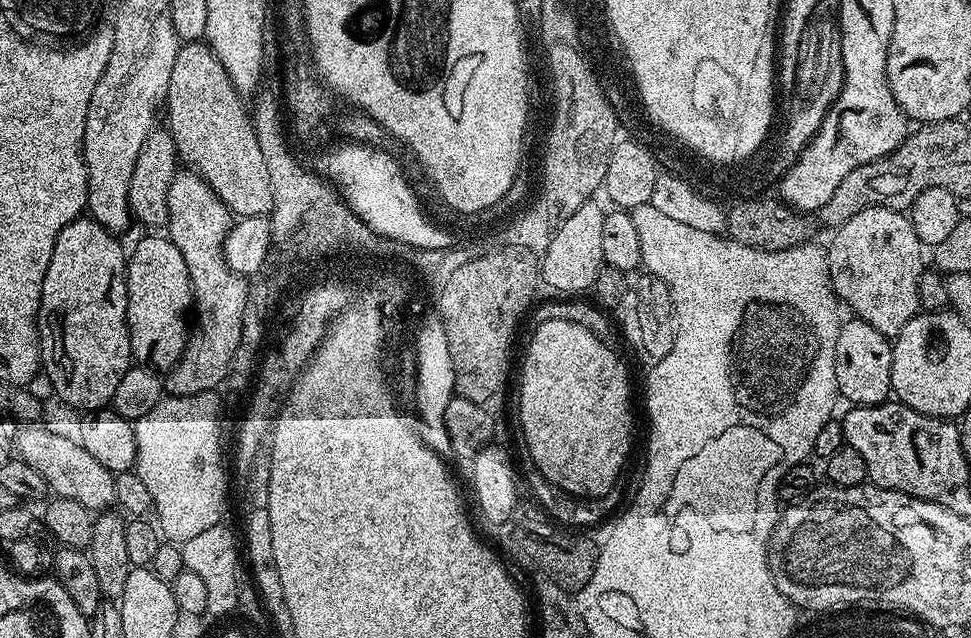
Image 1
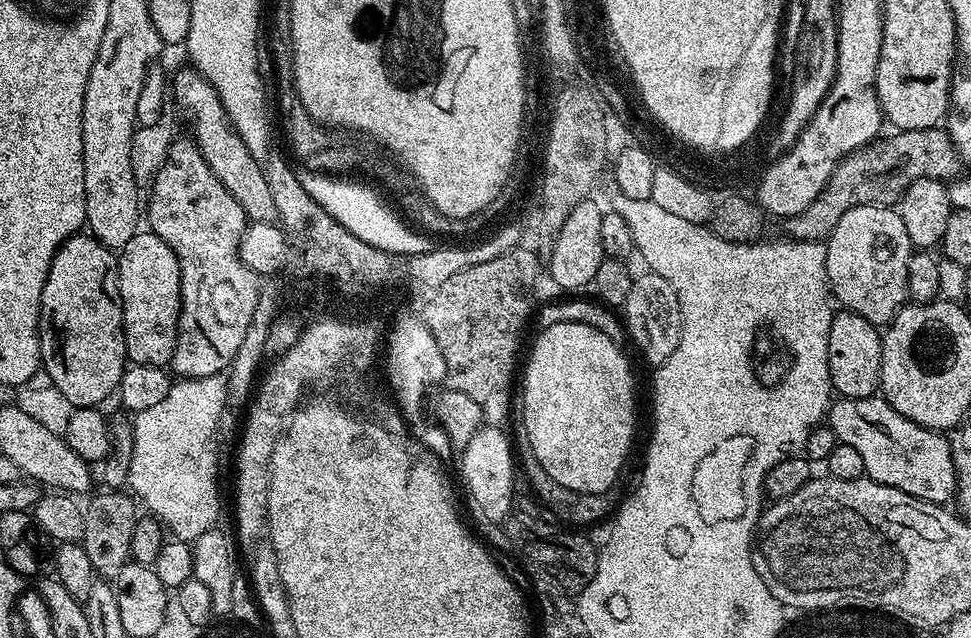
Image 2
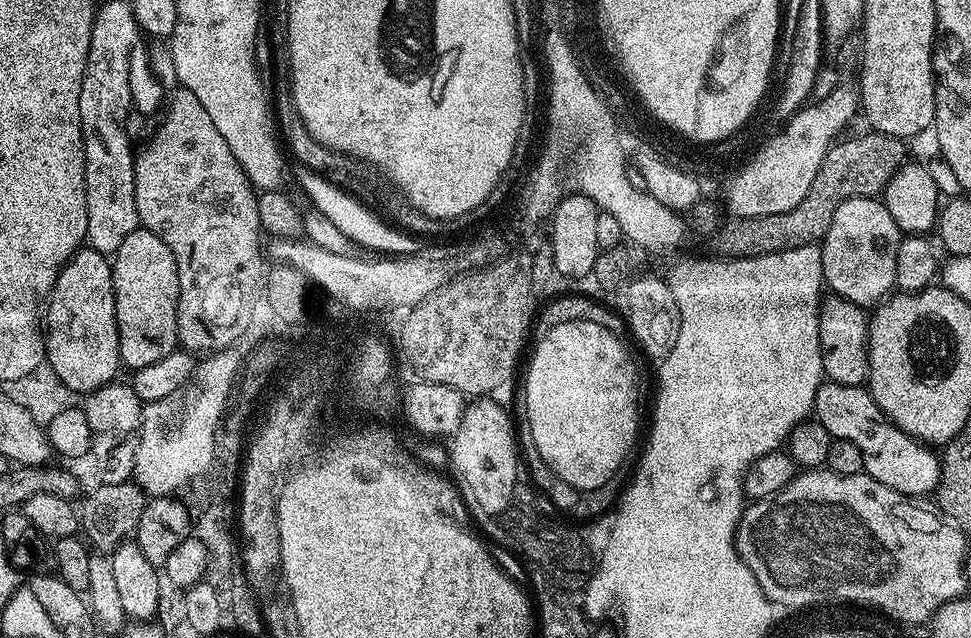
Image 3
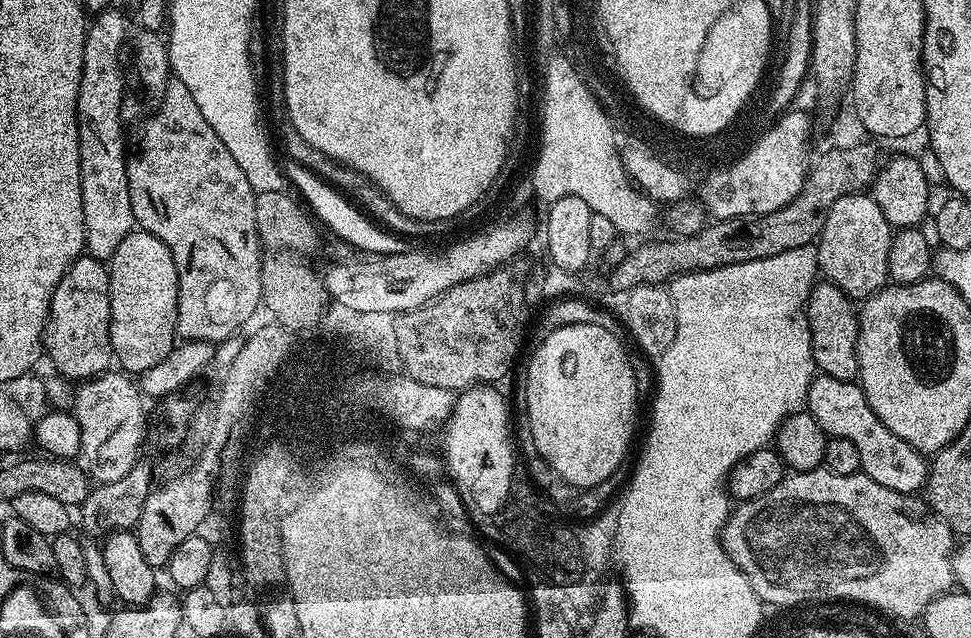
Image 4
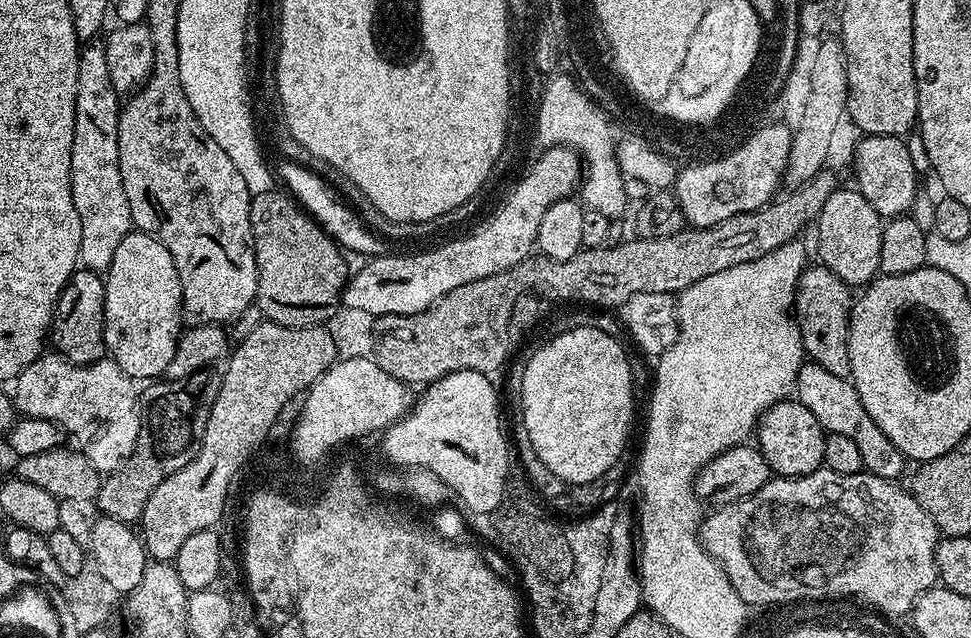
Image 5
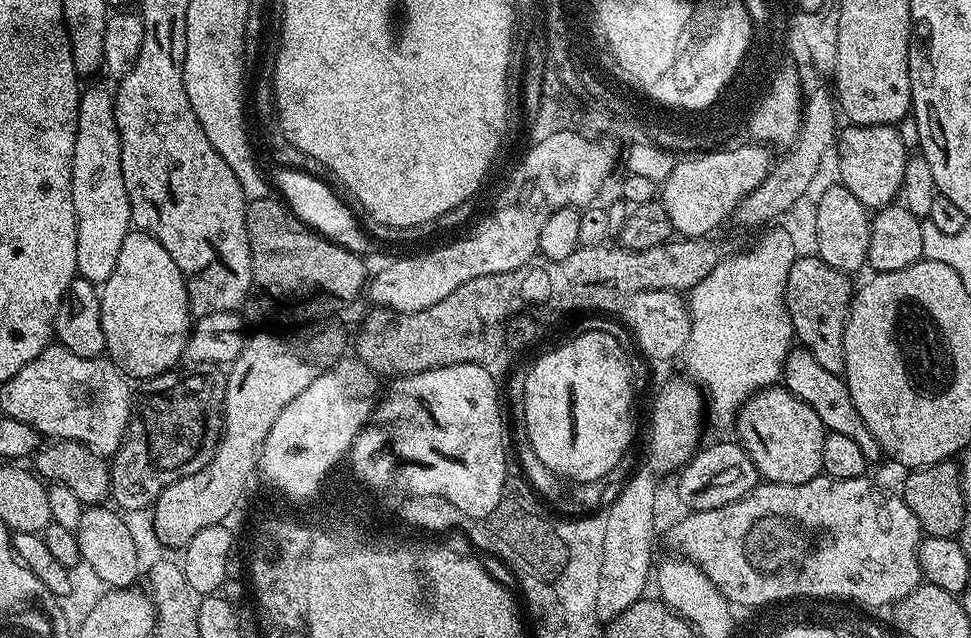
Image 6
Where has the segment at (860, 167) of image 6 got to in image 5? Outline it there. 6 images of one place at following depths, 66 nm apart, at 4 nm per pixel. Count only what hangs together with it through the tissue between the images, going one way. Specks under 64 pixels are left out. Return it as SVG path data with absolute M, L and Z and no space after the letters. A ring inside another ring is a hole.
M864 136L861 141L856 148L855 187L880 217L905 215L918 195L918 173L914 170L914 162L910 162L910 150L906 150L904 140L898 136Z

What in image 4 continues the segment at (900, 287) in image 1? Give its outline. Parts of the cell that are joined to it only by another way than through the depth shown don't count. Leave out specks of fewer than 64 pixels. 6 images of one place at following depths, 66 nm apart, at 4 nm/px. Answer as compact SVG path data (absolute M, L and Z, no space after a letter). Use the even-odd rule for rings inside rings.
M851 192L849 196L838 198L834 206L830 206L830 214L826 214L826 222L820 231L820 239L815 245L816 263L823 279L829 284L838 286L853 301L860 302L873 296L879 288L889 283L888 263L890 262L890 246L894 229L890 222L886 222L886 214L878 210L878 202L870 194Z

